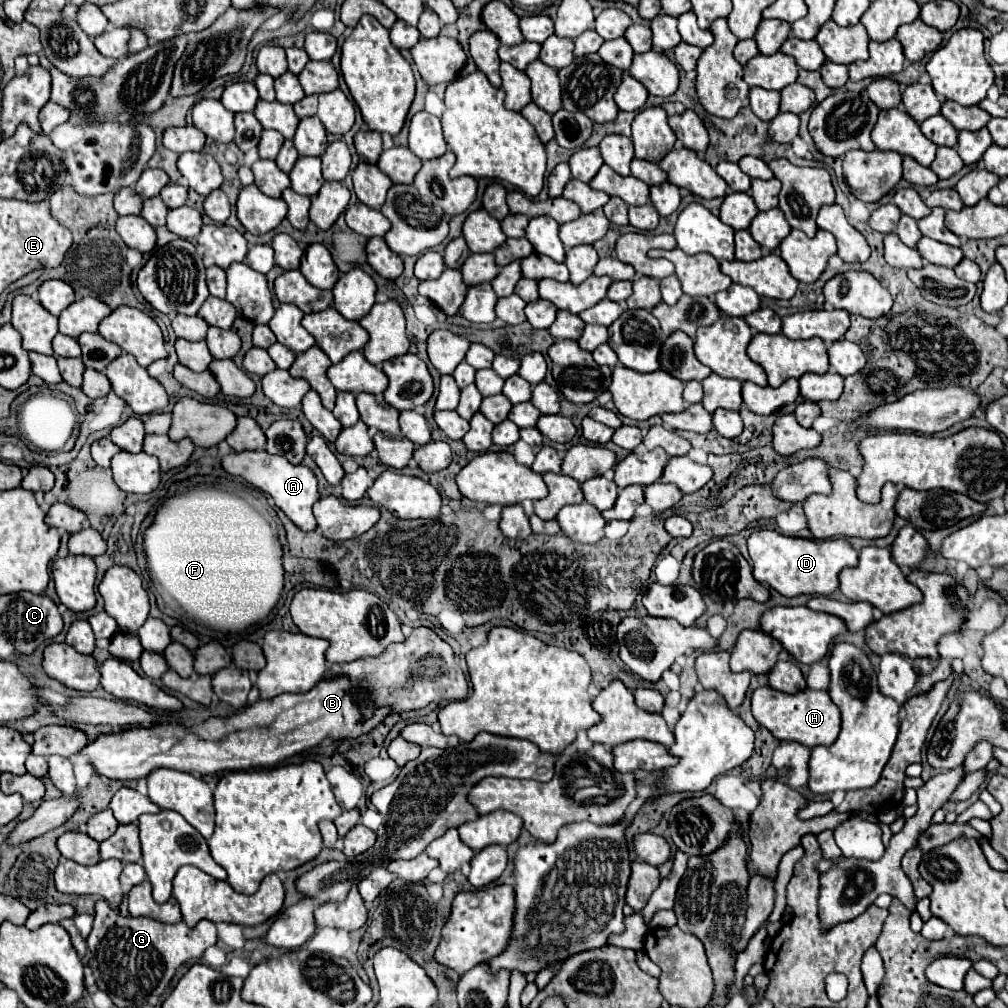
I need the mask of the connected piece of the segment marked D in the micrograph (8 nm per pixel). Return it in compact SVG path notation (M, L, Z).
M760 529L748 537L748 551L754 567L754 579L760 583L768 583L784 597L796 597L802 593L808 595L830 595L838 587L838 573L844 567L854 567L858 563L858 553L848 545L844 539L800 539L800 537L786 537L782 533Z

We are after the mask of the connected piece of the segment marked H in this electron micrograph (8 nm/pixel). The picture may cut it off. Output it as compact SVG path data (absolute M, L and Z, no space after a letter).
M758 687L752 693L752 713L760 725L772 731L776 739L784 741L798 741L802 745L808 745L810 749L816 745L830 745L840 733L840 711L832 703L826 689L802 689L794 695L786 695L782 691L776 691L772 687Z

